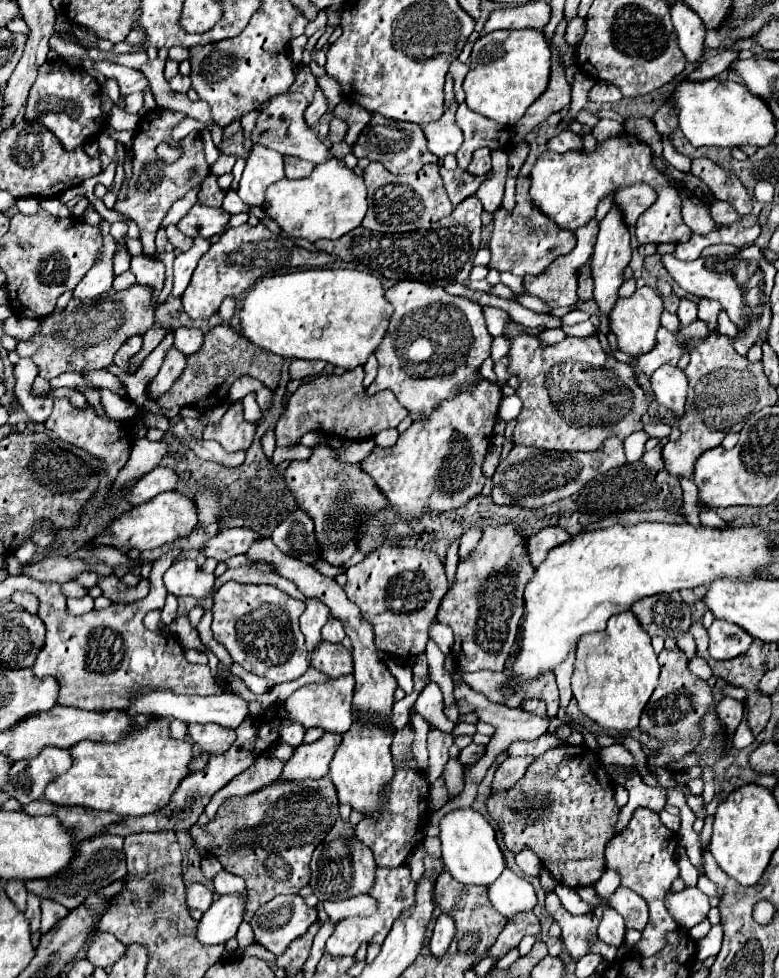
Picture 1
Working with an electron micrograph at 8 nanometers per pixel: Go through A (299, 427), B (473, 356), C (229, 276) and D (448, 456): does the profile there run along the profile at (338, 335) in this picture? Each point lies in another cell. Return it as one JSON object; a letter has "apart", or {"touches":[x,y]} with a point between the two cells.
{"A":{"touches":[355,367]},"B":{"touches":[388,321]},"C":{"touches":[315,267]},"D":"apart"}

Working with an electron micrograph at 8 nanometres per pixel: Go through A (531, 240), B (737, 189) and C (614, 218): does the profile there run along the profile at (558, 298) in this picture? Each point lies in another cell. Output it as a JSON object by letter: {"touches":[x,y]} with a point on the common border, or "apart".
{"A":{"touches":[556,259]},"B":"apart","C":{"touches":[595,240]}}

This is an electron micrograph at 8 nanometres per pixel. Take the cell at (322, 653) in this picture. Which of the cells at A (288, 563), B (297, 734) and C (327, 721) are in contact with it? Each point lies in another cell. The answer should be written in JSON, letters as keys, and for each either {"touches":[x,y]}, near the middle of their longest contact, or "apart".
{"A":{"touches":[352,663]},"B":"apart","C":{"touches":[340,675]}}

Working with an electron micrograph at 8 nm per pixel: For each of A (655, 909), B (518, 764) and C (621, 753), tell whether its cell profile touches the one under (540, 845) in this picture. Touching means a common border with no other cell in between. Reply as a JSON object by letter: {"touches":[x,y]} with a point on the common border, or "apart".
{"A":{"touches":[604,852]},"B":{"touches":[517,780]},"C":{"touches":[600,759]}}

